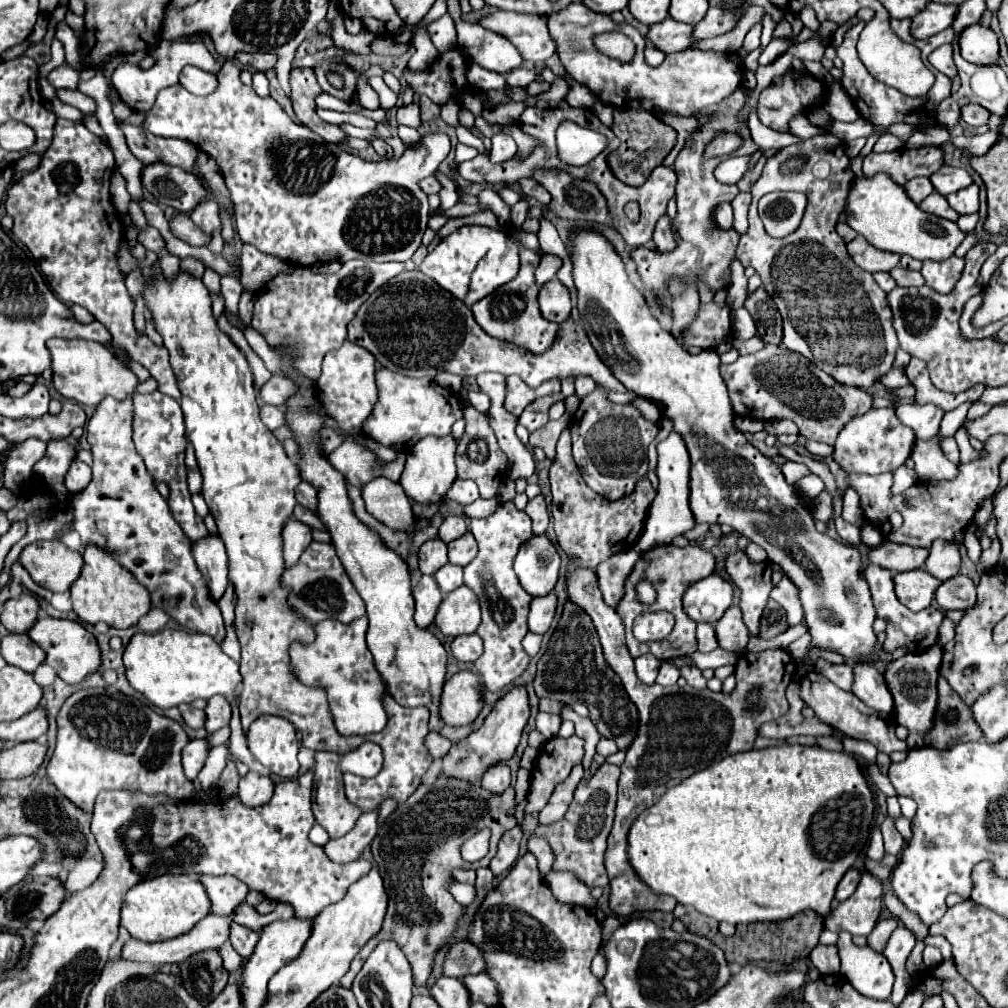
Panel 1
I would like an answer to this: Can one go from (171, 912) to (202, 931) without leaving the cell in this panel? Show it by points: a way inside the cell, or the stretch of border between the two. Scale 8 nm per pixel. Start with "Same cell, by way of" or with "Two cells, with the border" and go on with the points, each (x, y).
Two cells, with the border (131, 937), (150, 943), (176, 938), (181, 936), (181, 934), (189, 932), (197, 922), (200, 922), (210, 913)

